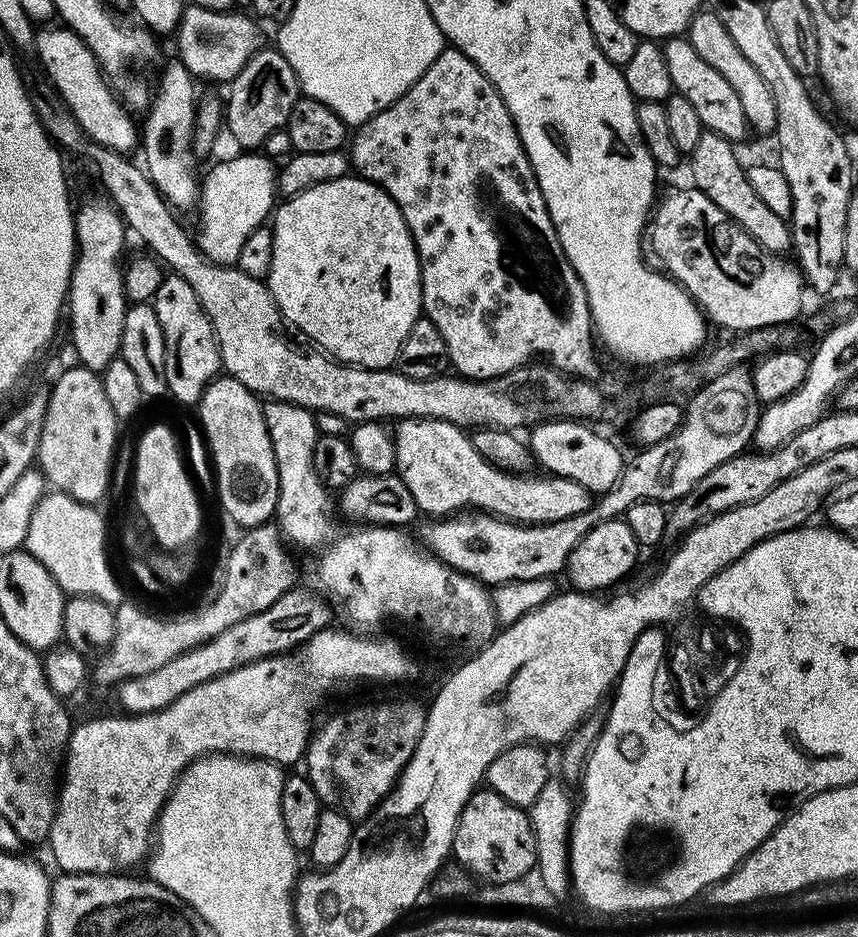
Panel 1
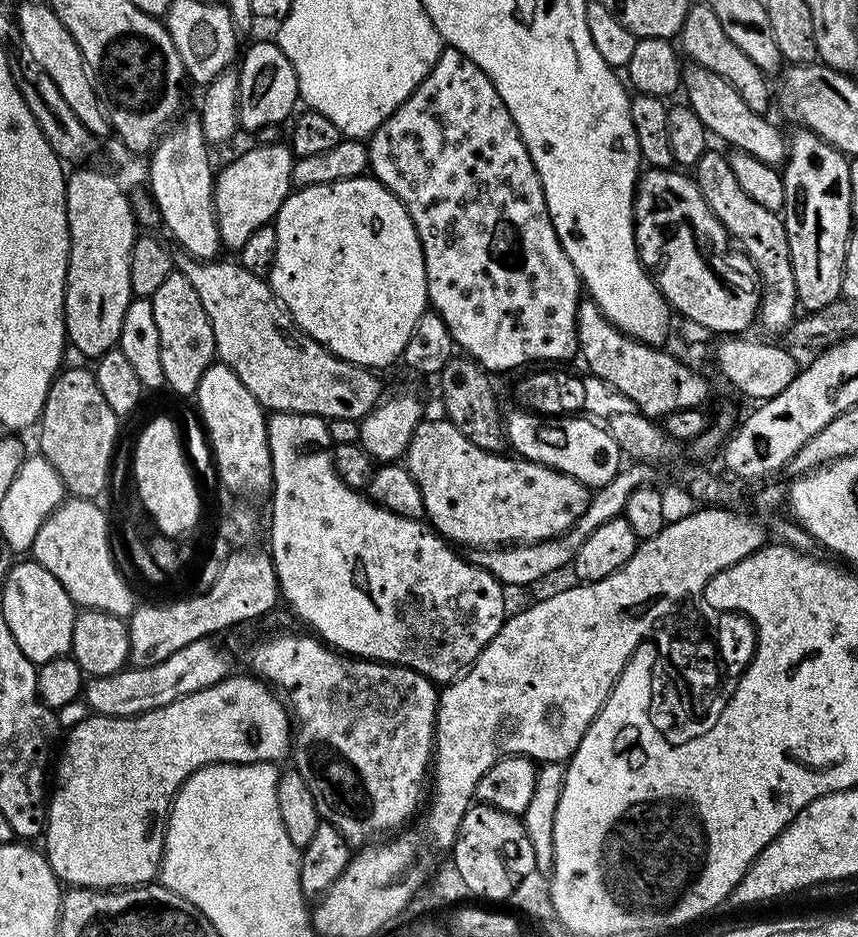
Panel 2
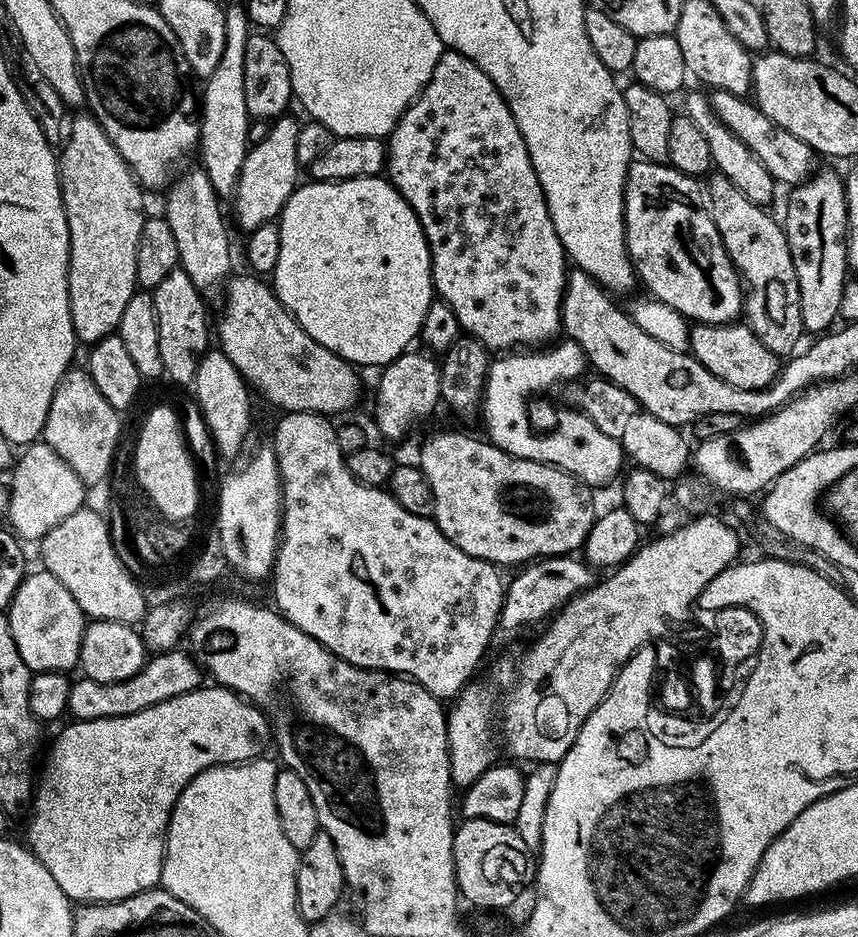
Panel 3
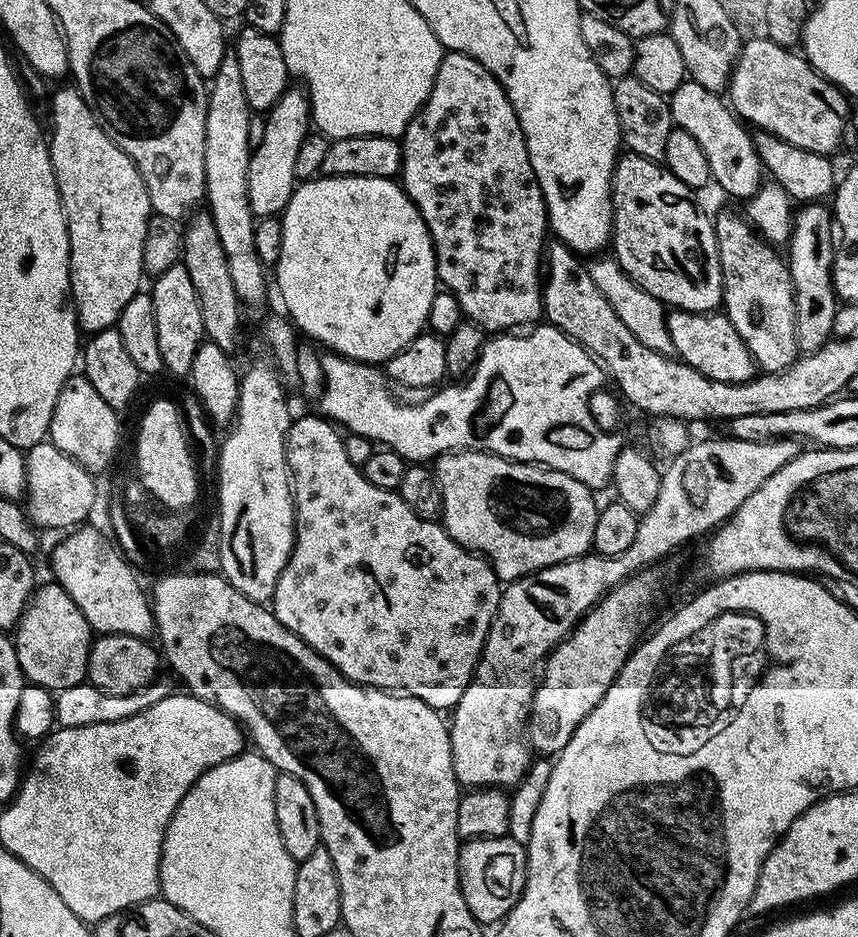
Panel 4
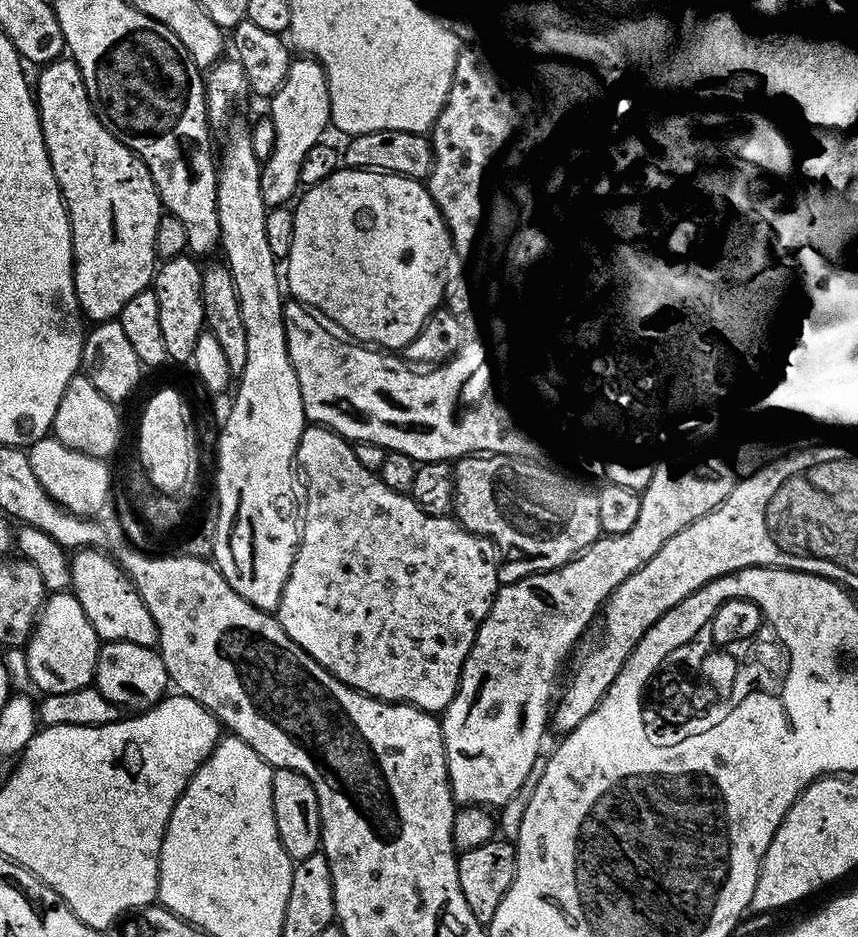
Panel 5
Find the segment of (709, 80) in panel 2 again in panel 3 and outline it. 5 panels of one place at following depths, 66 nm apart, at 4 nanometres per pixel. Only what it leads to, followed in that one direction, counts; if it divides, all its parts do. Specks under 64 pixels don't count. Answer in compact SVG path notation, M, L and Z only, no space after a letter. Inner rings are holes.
M716 90L711 93L710 99L717 118L730 130L730 134L741 139L750 150L750 154L754 154L754 158L762 162L762 166L766 166L773 181L780 183L781 180L782 183L788 184L787 186L795 186L803 184L808 179L813 171L814 153L809 144L802 142L802 138L794 138L790 130L782 130L782 126L766 118L760 107L754 102L749 102L745 97L735 96L733 92Z

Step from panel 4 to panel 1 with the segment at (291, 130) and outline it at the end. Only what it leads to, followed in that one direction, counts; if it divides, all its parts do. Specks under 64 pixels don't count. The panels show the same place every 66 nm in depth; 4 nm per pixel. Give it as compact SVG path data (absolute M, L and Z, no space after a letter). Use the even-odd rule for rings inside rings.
M263 154L240 155L244 156L232 156L214 165L205 176L203 173L200 184L198 247L209 260L225 266L235 265L246 238L265 227L278 200L277 165Z

